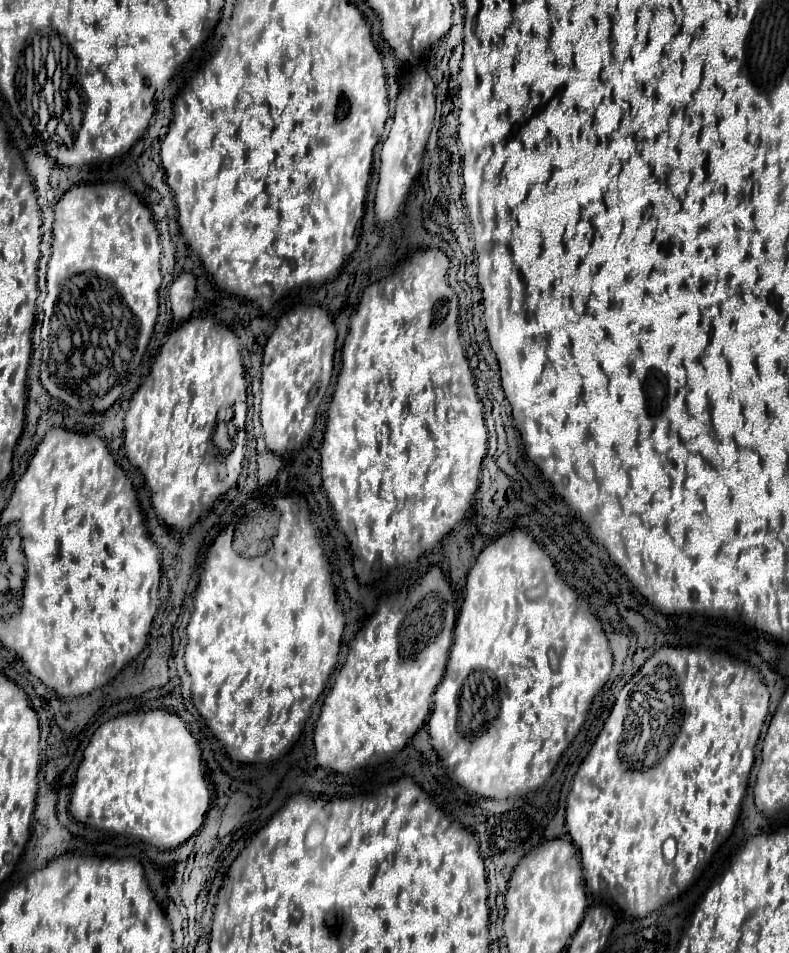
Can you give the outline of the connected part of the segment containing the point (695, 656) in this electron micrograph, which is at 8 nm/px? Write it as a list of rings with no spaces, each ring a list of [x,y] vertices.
[[[673,646],[659,648],[621,690],[597,742],[593,744],[589,756],[579,766],[579,772],[573,780],[573,786],[567,798],[565,824],[567,824],[567,832],[573,844],[577,846],[581,854],[583,878],[587,882],[587,888],[603,900],[607,896],[617,908],[623,910],[623,914],[631,918],[645,918],[651,912],[659,910],[663,904],[673,902],[687,886],[691,886],[699,878],[703,868],[713,860],[713,854],[719,850],[719,846],[731,836],[735,828],[735,822],[741,810],[741,800],[747,790],[747,780],[755,762],[755,746],[757,746],[767,714],[769,714],[769,690],[761,682],[761,676],[755,668],[723,652],[713,652],[713,654],[705,652],[705,648],[673,648]]]

